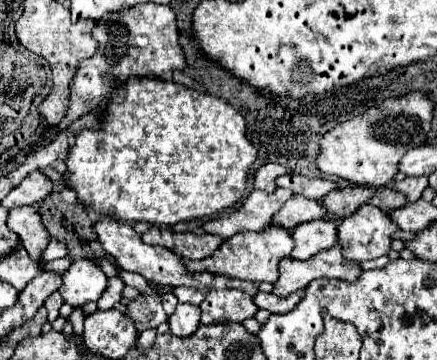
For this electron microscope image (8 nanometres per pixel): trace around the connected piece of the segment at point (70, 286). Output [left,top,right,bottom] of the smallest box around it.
[59,259,107,307]

